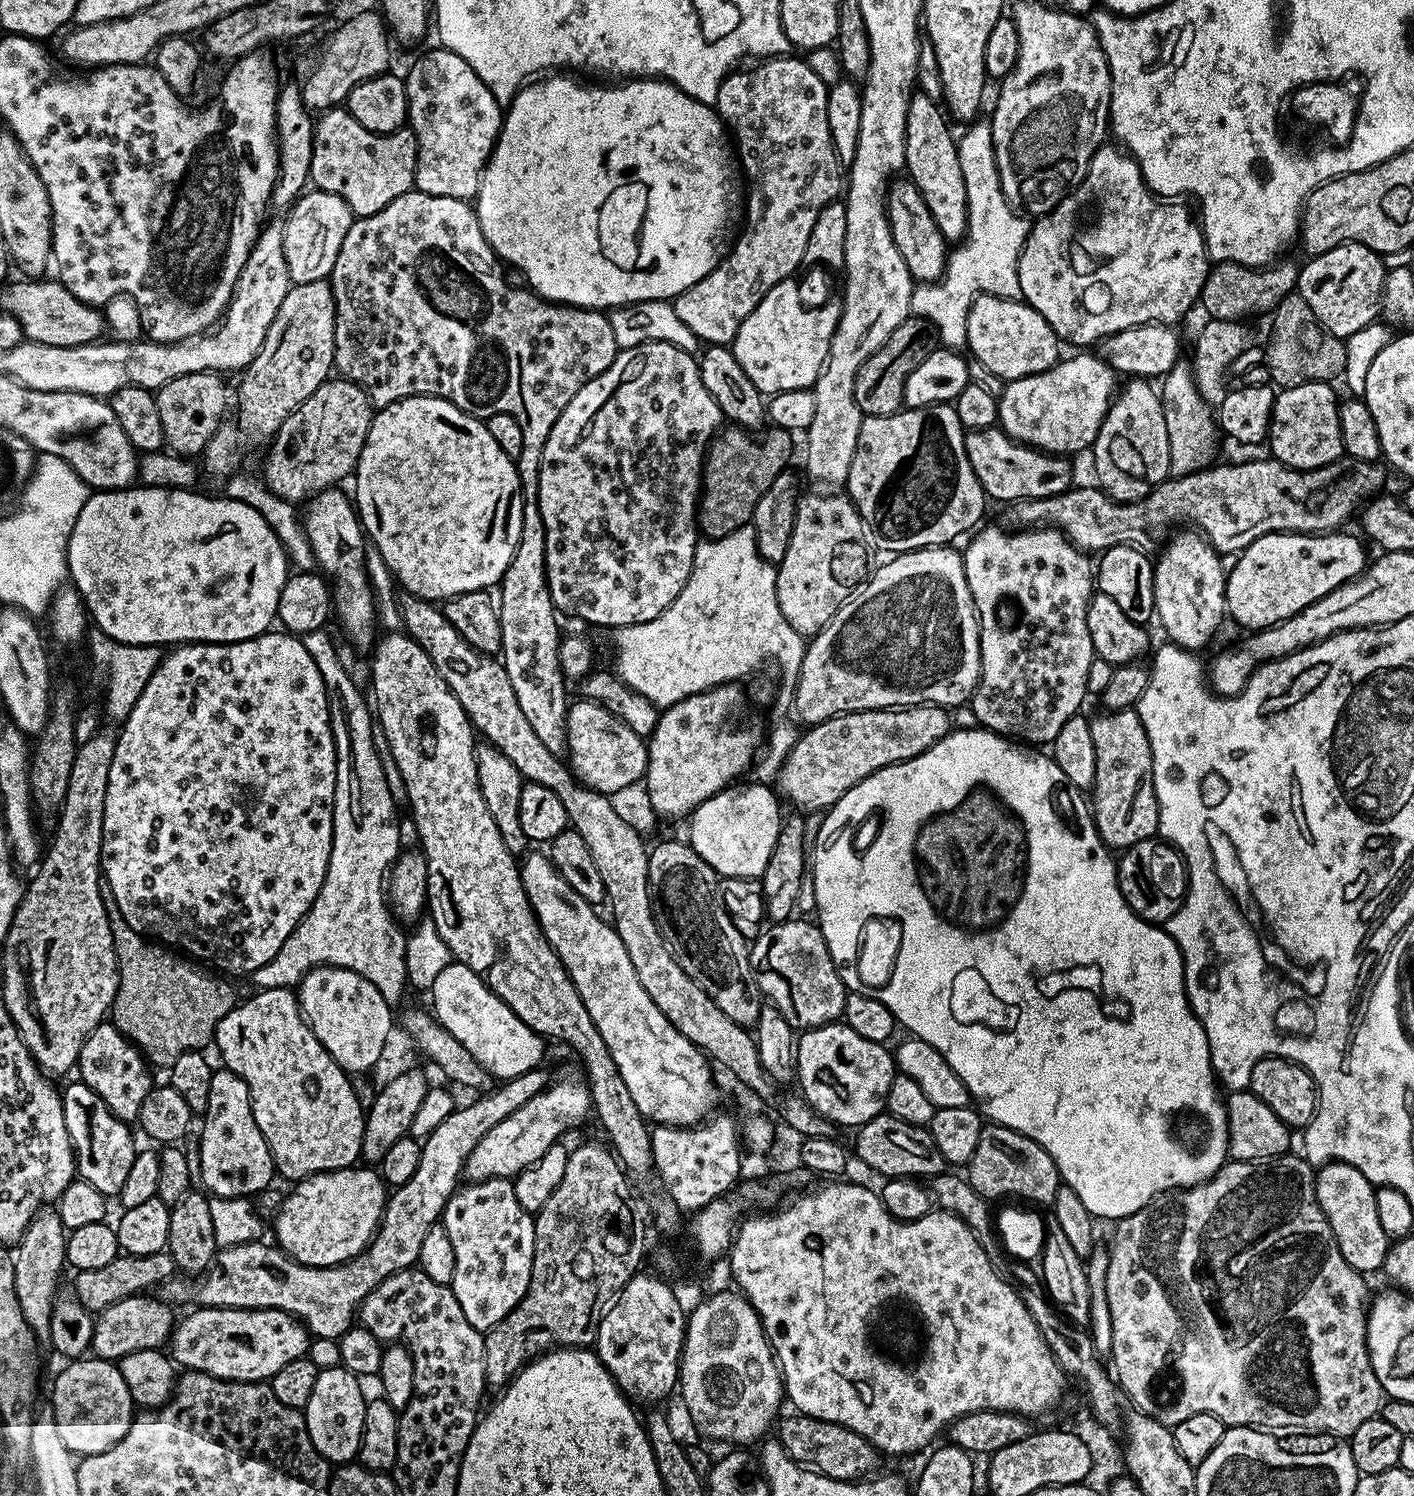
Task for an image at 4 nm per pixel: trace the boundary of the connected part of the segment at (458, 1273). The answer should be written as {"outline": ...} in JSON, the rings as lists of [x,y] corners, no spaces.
{"outline":[[[511,1179],[478,1180],[467,1186],[469,1188],[461,1187],[453,1192],[442,1217],[446,1234],[450,1234],[450,1242],[454,1242],[454,1278],[450,1287],[454,1298],[458,1298],[458,1306],[462,1306],[462,1314],[466,1314],[466,1322],[486,1334],[522,1302],[530,1286],[536,1221],[533,1213],[527,1212],[522,1202],[518,1202],[516,1186]]]}

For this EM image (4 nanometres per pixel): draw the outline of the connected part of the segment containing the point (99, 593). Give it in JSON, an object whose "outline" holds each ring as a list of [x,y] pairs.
{"outline":[[[133,486],[115,490],[96,490],[91,493],[82,506],[82,514],[78,514],[78,522],[74,522],[74,530],[68,543],[68,576],[71,583],[80,591],[88,615],[95,627],[110,638],[123,644],[154,644],[157,646],[179,646],[182,644],[233,644],[239,640],[249,640],[262,636],[273,627],[277,619],[279,594],[283,584],[290,575],[290,561],[283,544],[270,530],[266,518],[254,510],[254,506],[246,506],[246,502],[203,496],[197,490],[187,488],[150,488]]]}

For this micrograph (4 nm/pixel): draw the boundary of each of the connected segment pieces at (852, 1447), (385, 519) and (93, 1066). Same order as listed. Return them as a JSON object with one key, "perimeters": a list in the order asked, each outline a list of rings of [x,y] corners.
{"perimeters":[[[[785,1415],[778,1424],[779,1442],[790,1459],[835,1480],[863,1480],[877,1471],[875,1468],[879,1466],[882,1454],[869,1440],[862,1438],[862,1434],[854,1434],[854,1430],[838,1426],[838,1422],[826,1422],[813,1416],[791,1415]]],[[[407,396],[404,400],[394,402],[390,406],[379,409],[372,417],[372,425],[368,431],[366,442],[362,446],[362,454],[356,463],[356,470],[354,473],[354,481],[356,480],[356,496],[354,495],[354,507],[359,515],[360,522],[367,539],[370,541],[371,547],[378,555],[386,562],[386,566],[392,571],[393,577],[398,581],[399,587],[403,589],[407,595],[418,596],[422,600],[431,600],[433,602],[443,602],[445,600],[452,600],[456,596],[461,596],[467,592],[483,592],[499,585],[500,579],[504,577],[504,571],[510,566],[510,562],[514,558],[514,550],[518,546],[518,538],[522,534],[522,490],[520,489],[520,473],[518,471],[518,464],[513,457],[506,454],[506,450],[502,450],[502,446],[498,446],[498,442],[494,442],[494,437],[490,434],[487,423],[483,419],[466,414],[462,410],[458,410],[458,406],[454,406],[448,400],[443,400],[437,396]]],[[[103,1022],[85,1038],[78,1061],[79,1079],[116,1117],[125,1122],[136,1122],[140,1119],[142,1102],[146,1102],[146,1094],[150,1094],[154,1081],[148,1071],[150,1065],[144,1059],[143,1052],[132,1043],[128,1037],[122,1035],[111,1022]]]]}

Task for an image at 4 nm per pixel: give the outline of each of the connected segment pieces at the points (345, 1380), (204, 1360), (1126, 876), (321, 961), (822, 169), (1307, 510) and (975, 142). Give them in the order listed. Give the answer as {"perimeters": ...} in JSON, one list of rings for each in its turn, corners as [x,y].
{"perimeters":[[[[343,1366],[322,1368],[317,1371],[314,1390],[307,1404],[303,1405],[304,1421],[310,1434],[310,1442],[324,1455],[325,1460],[343,1466],[357,1459],[364,1425],[366,1395],[360,1389],[361,1377]]],[[[203,1306],[195,1310],[172,1330],[170,1356],[181,1369],[205,1372],[219,1380],[264,1382],[279,1377],[282,1366],[301,1359],[308,1351],[308,1329],[288,1312],[273,1308]]],[[[1160,838],[1143,840],[1134,846],[1123,849],[1116,866],[1116,881],[1122,890],[1122,898],[1134,910],[1136,916],[1147,920],[1149,924],[1157,926],[1167,925],[1168,919],[1184,905],[1184,898],[1188,891],[1188,874],[1183,856],[1171,844]]],[[[321,630],[321,631],[314,631],[309,633],[308,635],[305,635],[303,637],[304,645],[306,646],[306,650],[310,650],[310,658],[314,658],[314,666],[318,666],[318,674],[322,674],[322,682],[326,686],[326,694],[328,695],[328,713],[330,714],[330,726],[332,727],[332,737],[334,738],[334,742],[336,743],[336,793],[334,794],[334,830],[332,831],[332,849],[330,850],[330,862],[328,863],[328,869],[326,870],[326,878],[322,882],[322,890],[318,894],[318,898],[314,898],[314,902],[310,906],[310,910],[308,913],[303,916],[303,918],[298,922],[298,926],[293,930],[293,932],[290,934],[290,938],[286,938],[286,942],[282,942],[282,950],[278,950],[278,954],[274,954],[274,958],[270,958],[270,962],[266,962],[266,966],[262,966],[260,969],[257,970],[257,972],[252,973],[250,980],[251,983],[254,982],[257,985],[255,986],[257,989],[263,990],[266,988],[290,988],[295,989],[297,985],[300,983],[300,979],[309,972],[312,968],[322,968],[325,966],[331,966],[334,968],[345,968],[346,970],[354,970],[358,974],[362,974],[362,978],[366,978],[370,983],[374,985],[374,987],[378,990],[378,994],[382,994],[382,998],[386,998],[386,1002],[390,1005],[396,1006],[399,1005],[398,1002],[400,999],[404,996],[404,988],[407,989],[409,987],[409,982],[407,978],[407,970],[406,970],[406,946],[408,942],[408,936],[406,935],[406,932],[400,928],[401,925],[398,923],[395,916],[392,914],[392,910],[390,907],[390,901],[386,895],[386,877],[389,875],[390,869],[393,864],[396,863],[396,857],[401,855],[402,847],[399,844],[399,836],[398,836],[398,812],[396,812],[396,804],[394,801],[392,801],[392,792],[390,789],[388,789],[388,780],[386,777],[384,777],[384,768],[382,765],[380,765],[380,756],[378,753],[376,753],[376,744],[374,741],[372,741],[372,728],[374,732],[374,716],[373,713],[370,711],[370,704],[369,701],[366,699],[364,701],[364,696],[362,693],[360,693],[359,688],[356,686],[355,682],[352,681],[352,675],[353,673],[346,667],[342,666],[342,662],[340,661],[340,654],[338,651],[338,644],[335,644],[334,641],[331,640],[330,637],[327,636],[327,631]]],[[[792,54],[764,58],[753,64],[756,64],[753,68],[740,66],[729,72],[718,86],[714,105],[716,115],[724,121],[735,147],[736,144],[740,147],[738,164],[746,177],[746,211],[742,216],[742,227],[720,265],[674,300],[678,318],[690,326],[697,341],[708,346],[731,345],[742,322],[750,318],[754,306],[758,306],[778,282],[789,279],[799,264],[805,263],[806,242],[810,242],[814,221],[842,192],[842,165],[836,157],[830,138],[830,122],[826,118],[829,85],[818,78],[807,59],[795,60]]],[[[1266,458],[1266,460],[1248,460],[1245,464],[1217,463],[1215,466],[1209,466],[1199,472],[1163,480],[1161,484],[1156,485],[1156,487],[1150,490],[1150,494],[1148,496],[1142,497],[1141,500],[1134,500],[1131,502],[1113,500],[1112,497],[1099,486],[1093,486],[1093,488],[1079,488],[1079,486],[1073,486],[1069,488],[1068,491],[1058,494],[1057,496],[1051,496],[1050,498],[1015,501],[1015,503],[1009,507],[1012,509],[1008,512],[1008,520],[1012,523],[1009,525],[1012,526],[1051,526],[1053,528],[1059,528],[1060,531],[1068,537],[1069,542],[1071,542],[1075,548],[1079,548],[1089,554],[1099,554],[1103,552],[1105,548],[1113,548],[1119,544],[1132,544],[1136,548],[1139,548],[1141,552],[1149,554],[1155,553],[1157,549],[1159,549],[1161,545],[1163,545],[1165,541],[1173,535],[1174,529],[1177,527],[1175,524],[1178,523],[1179,520],[1189,520],[1189,522],[1192,523],[1189,525],[1195,526],[1199,529],[1199,531],[1206,537],[1208,543],[1211,544],[1217,552],[1221,554],[1227,554],[1227,552],[1232,552],[1231,554],[1239,554],[1243,552],[1244,549],[1249,548],[1255,540],[1262,538],[1271,532],[1307,532],[1309,534],[1319,534],[1321,532],[1334,532],[1343,529],[1345,527],[1344,523],[1346,523],[1352,515],[1352,519],[1357,515],[1358,509],[1361,505],[1373,499],[1373,497],[1375,497],[1377,493],[1383,489],[1380,487],[1384,484],[1384,472],[1386,473],[1385,465],[1380,462],[1373,462],[1370,460],[1352,460],[1351,462],[1348,462],[1348,465],[1346,465],[1345,468],[1344,463],[1345,461],[1343,459],[1339,459],[1330,465],[1324,465],[1318,469],[1306,470],[1288,468],[1282,461],[1278,461],[1273,458]]],[[[980,118],[965,128],[968,129],[964,133],[959,133],[956,149],[958,166],[962,166],[962,178],[966,182],[968,231],[963,241],[951,249],[943,276],[935,282],[917,283],[910,298],[911,315],[929,320],[936,327],[937,341],[953,350],[968,347],[966,318],[978,296],[1021,299],[1018,262],[1030,231],[1029,221],[1002,194],[991,123]]]]}

